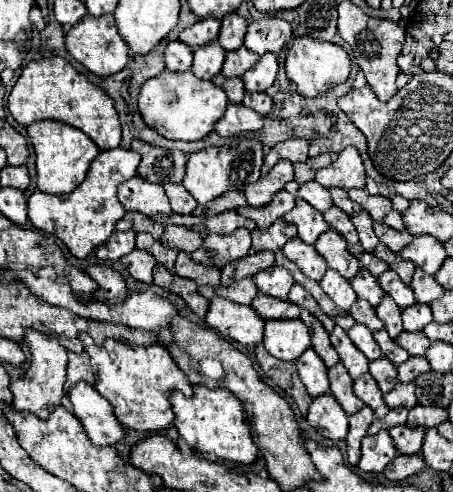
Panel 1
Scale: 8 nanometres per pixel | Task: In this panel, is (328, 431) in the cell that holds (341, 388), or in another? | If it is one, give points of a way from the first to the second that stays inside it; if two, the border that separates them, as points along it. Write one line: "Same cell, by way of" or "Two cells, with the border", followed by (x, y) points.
Two cells, with the border (329, 393), (332, 393), (332, 396), (336, 398), (337, 403), (340, 404), (340, 406), (344, 409), (344, 412), (346, 412), (346, 414), (349, 417)

